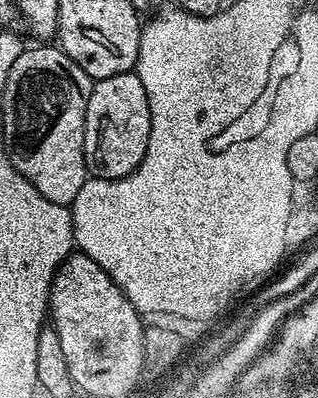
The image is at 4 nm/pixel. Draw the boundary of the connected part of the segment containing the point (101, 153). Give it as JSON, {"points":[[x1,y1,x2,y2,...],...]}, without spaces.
{"points":[[134,71,104,77,90,88,86,124,84,125,84,157,86,170,93,178,124,178,144,161,148,149,148,133,152,129,148,93]]}

